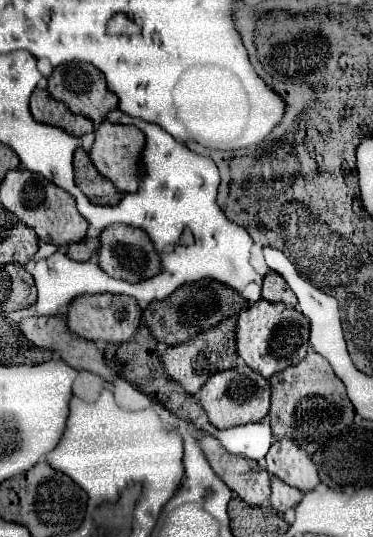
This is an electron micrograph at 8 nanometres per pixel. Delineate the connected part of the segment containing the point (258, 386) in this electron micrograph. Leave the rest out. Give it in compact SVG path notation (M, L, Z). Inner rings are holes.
M228 369L222 373L216 373L206 381L206 385L200 389L200 403L204 411L208 413L208 419L212 425L226 429L234 425L244 425L250 421L260 421L268 415L270 409L270 385L266 379L260 377L260 381L250 379L250 385L236 387L236 369Z

